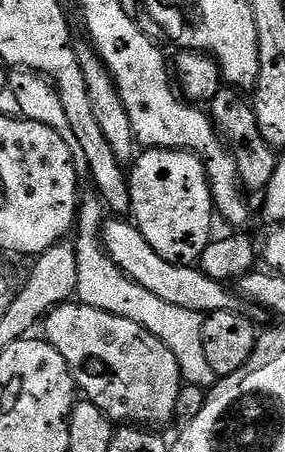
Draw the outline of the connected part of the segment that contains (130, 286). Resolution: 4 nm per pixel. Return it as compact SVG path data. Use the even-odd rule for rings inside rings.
M82 197L79 202L79 213L75 223L75 245L77 247L77 263L79 264L79 280L76 297L81 305L99 308L108 314L123 316L127 320L135 320L151 336L163 343L175 356L181 369L182 379L190 386L212 388L219 379L211 369L211 363L203 349L203 318L195 312L187 312L187 308L175 308L175 304L166 304L152 292L147 292L135 280L131 280L110 258L105 255L101 245L101 223L107 217L107 211L100 197Z

